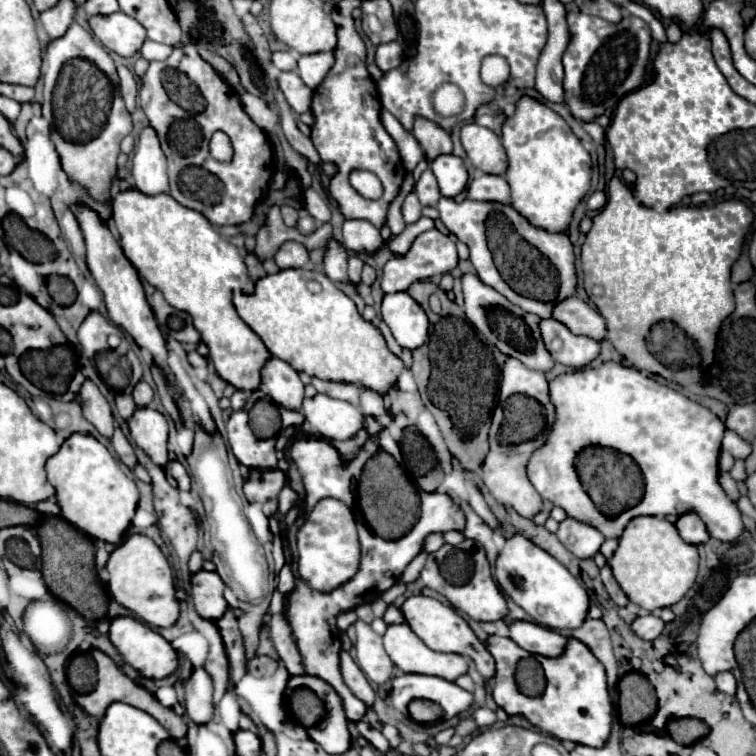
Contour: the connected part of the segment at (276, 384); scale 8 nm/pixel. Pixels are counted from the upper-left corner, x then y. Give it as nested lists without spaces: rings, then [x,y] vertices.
[[[272,356],[264,362],[260,376],[260,390],[266,396],[288,410],[300,410],[300,402],[304,400],[304,384],[290,364]]]

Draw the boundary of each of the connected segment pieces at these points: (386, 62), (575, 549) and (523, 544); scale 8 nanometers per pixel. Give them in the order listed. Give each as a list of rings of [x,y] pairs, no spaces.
[[[386,42],[376,48],[375,63],[380,70],[388,72],[392,68],[398,68],[402,64],[402,48],[398,42]]]
[[[566,518],[564,522],[560,522],[556,536],[576,558],[592,558],[606,540],[596,528],[584,526],[574,518]]]
[[[520,534],[506,538],[506,544],[496,558],[494,576],[500,590],[524,608],[536,624],[548,628],[578,628],[586,618],[588,592],[564,566],[560,566],[560,562],[556,562],[556,558]]]

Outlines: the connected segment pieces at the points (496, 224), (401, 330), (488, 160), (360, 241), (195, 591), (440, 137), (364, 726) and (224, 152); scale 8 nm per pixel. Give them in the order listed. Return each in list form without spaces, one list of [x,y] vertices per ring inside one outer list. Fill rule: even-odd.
[[[440,198],[438,202],[440,220],[446,228],[470,248],[470,262],[476,276],[496,292],[500,292],[510,304],[520,306],[540,318],[550,318],[552,306],[574,294],[576,270],[574,250],[568,232],[548,232],[532,226],[522,214],[508,204],[464,200],[456,204],[452,198]],[[486,232],[510,232],[500,234],[496,250],[488,248]]]
[[[408,292],[386,294],[382,300],[382,320],[404,348],[418,348],[428,340],[428,316]]]
[[[468,122],[460,130],[462,146],[470,158],[470,162],[488,174],[504,174],[508,168],[508,158],[500,136],[492,130],[478,126],[476,122]]]
[[[346,220],[342,226],[344,246],[352,252],[374,252],[382,246],[380,230],[368,220]]]
[[[200,570],[192,574],[190,594],[196,612],[206,620],[218,620],[226,612],[228,604],[224,600],[224,582],[216,572]]]
[[[418,116],[414,120],[412,134],[418,138],[418,142],[424,148],[428,160],[436,158],[436,154],[450,154],[452,152],[450,134],[432,120],[426,120],[426,118]]]
[[[360,720],[360,722],[356,722],[356,728],[358,728],[358,732],[372,744],[372,746],[376,746],[378,750],[382,750],[382,752],[386,752],[388,748],[390,748],[390,744],[386,742],[386,738],[382,736],[382,732],[378,732],[378,730],[374,730],[368,722],[364,722],[364,720]]]
[[[214,132],[210,138],[210,156],[220,162],[232,162],[232,142],[224,132]]]

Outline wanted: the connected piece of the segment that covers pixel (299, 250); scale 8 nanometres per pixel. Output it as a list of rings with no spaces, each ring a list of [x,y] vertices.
[[[284,242],[274,254],[274,262],[278,264],[278,268],[302,268],[302,266],[308,266],[310,256],[302,244]]]

